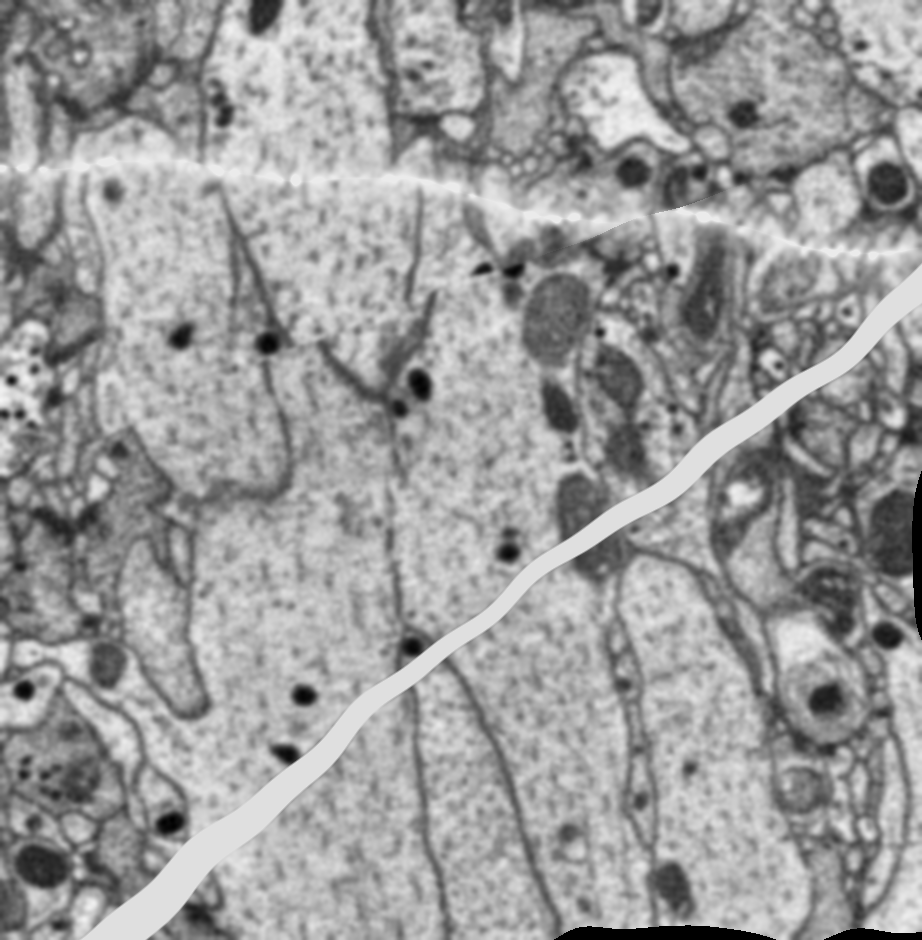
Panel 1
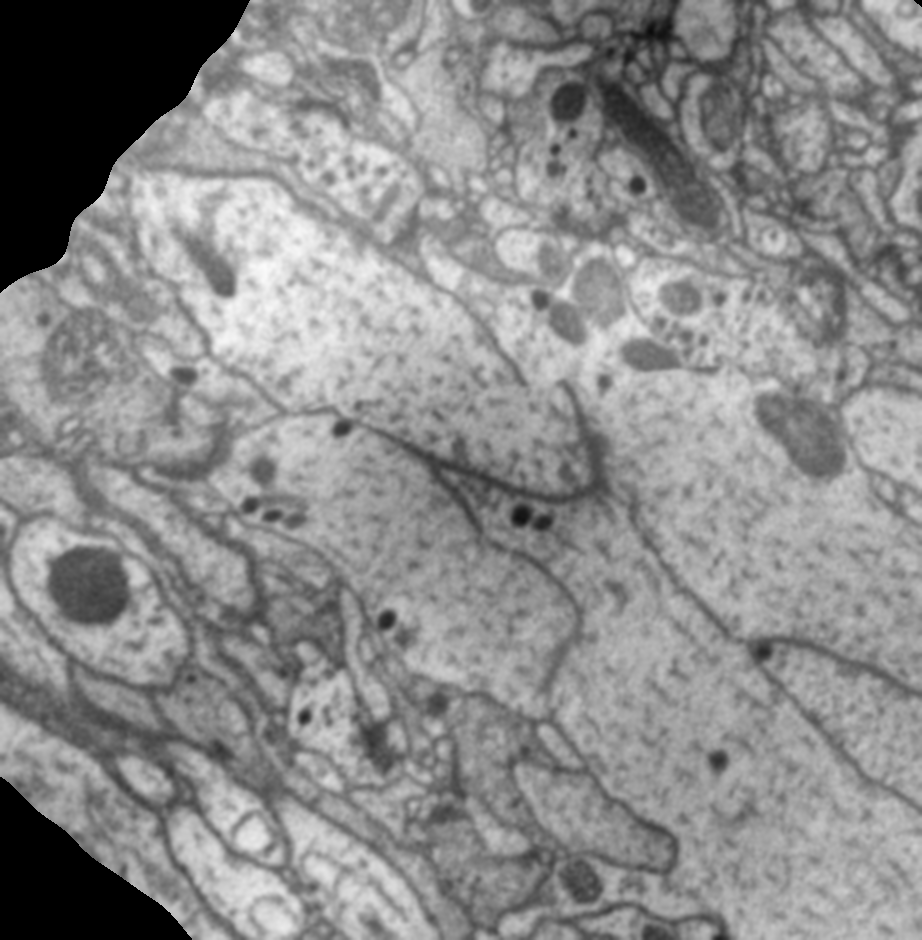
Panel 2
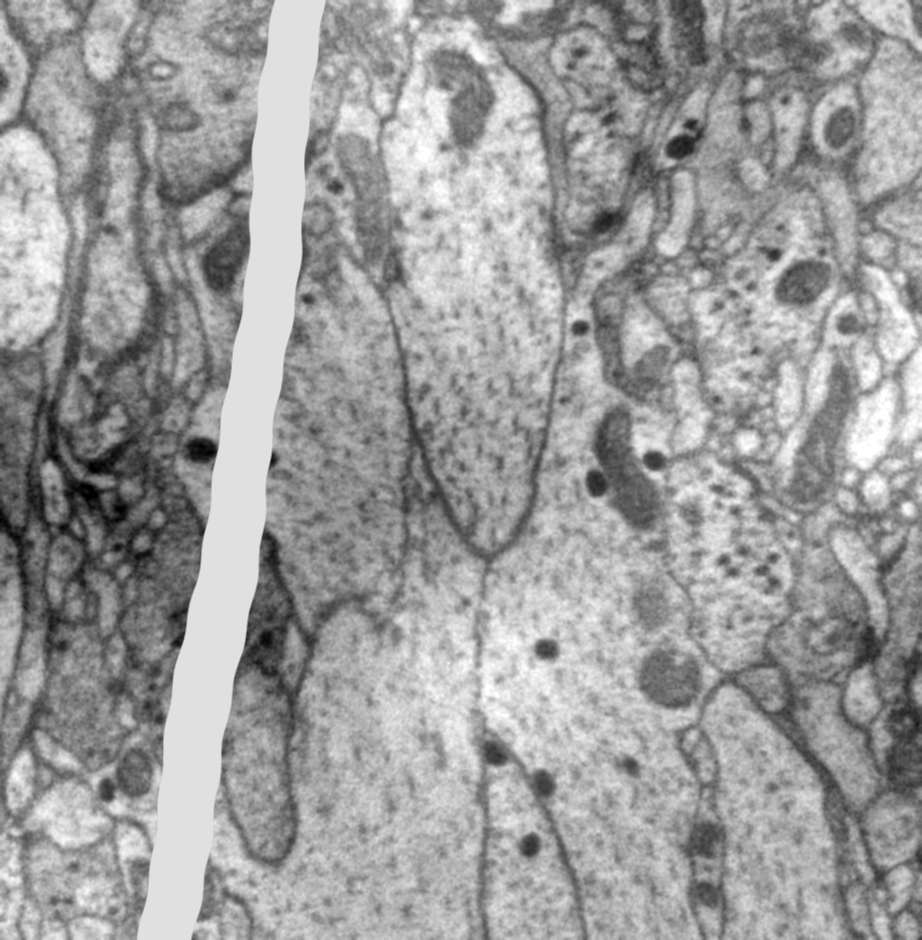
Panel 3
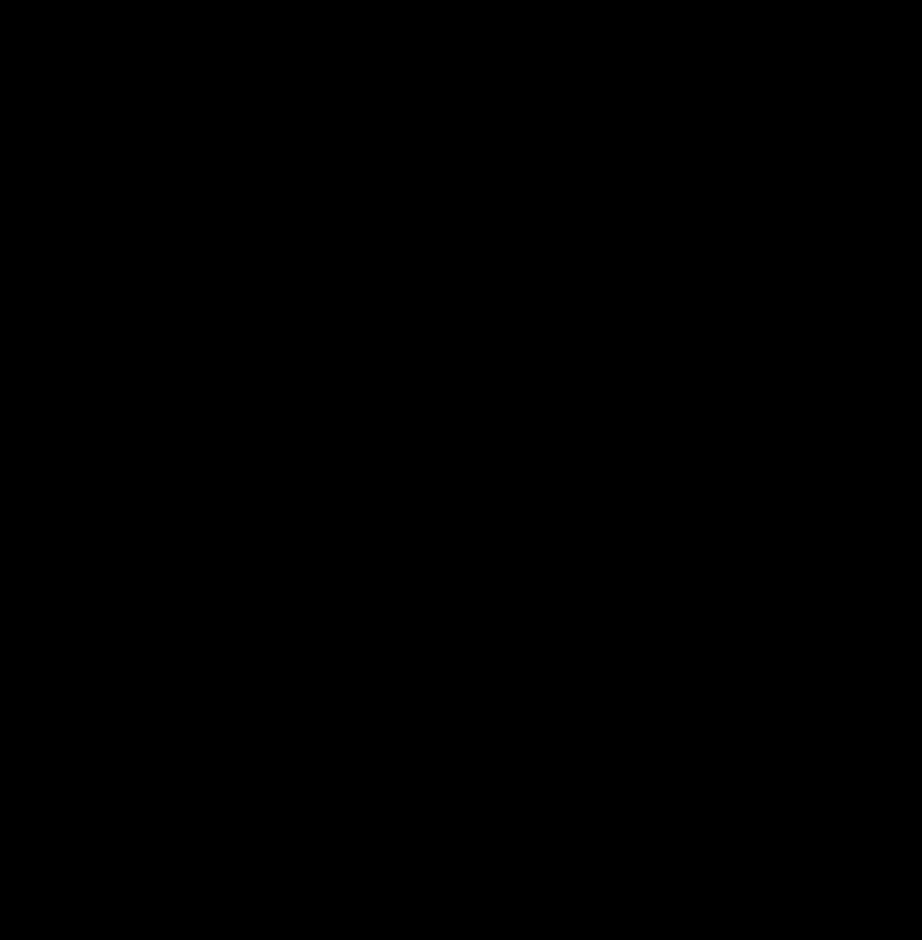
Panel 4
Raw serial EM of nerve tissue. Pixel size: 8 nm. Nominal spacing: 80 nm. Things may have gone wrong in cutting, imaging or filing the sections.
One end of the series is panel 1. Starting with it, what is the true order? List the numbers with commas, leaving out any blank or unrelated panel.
1, 2, 3

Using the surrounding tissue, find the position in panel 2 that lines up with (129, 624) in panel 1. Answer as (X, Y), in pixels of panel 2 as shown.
(562, 830)

